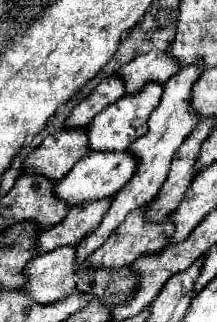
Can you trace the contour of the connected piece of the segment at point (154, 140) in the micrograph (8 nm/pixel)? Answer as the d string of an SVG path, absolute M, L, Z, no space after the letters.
M191 66L191 68L181 68L175 76L171 76L167 80L167 84L163 86L163 96L161 96L161 104L157 106L157 110L151 114L149 118L149 132L145 136L141 136L139 140L135 140L135 144L131 144L131 148L127 148L127 152L131 152L137 158L137 168L135 168L135 176L115 194L115 198L111 200L111 206L107 210L107 214L103 216L101 224L97 230L93 230L91 234L87 234L79 244L77 244L77 252L75 258L81 262L85 260L91 252L95 252L109 236L111 232L127 218L129 212L141 208L143 204L149 204L155 194L159 192L163 180L167 178L169 166L171 166L171 158L175 156L177 148L183 144L185 136L189 136L189 132L195 128L195 124L199 122L199 118L195 116L195 112L191 110L191 90L193 84L197 82L201 70L201 66Z

